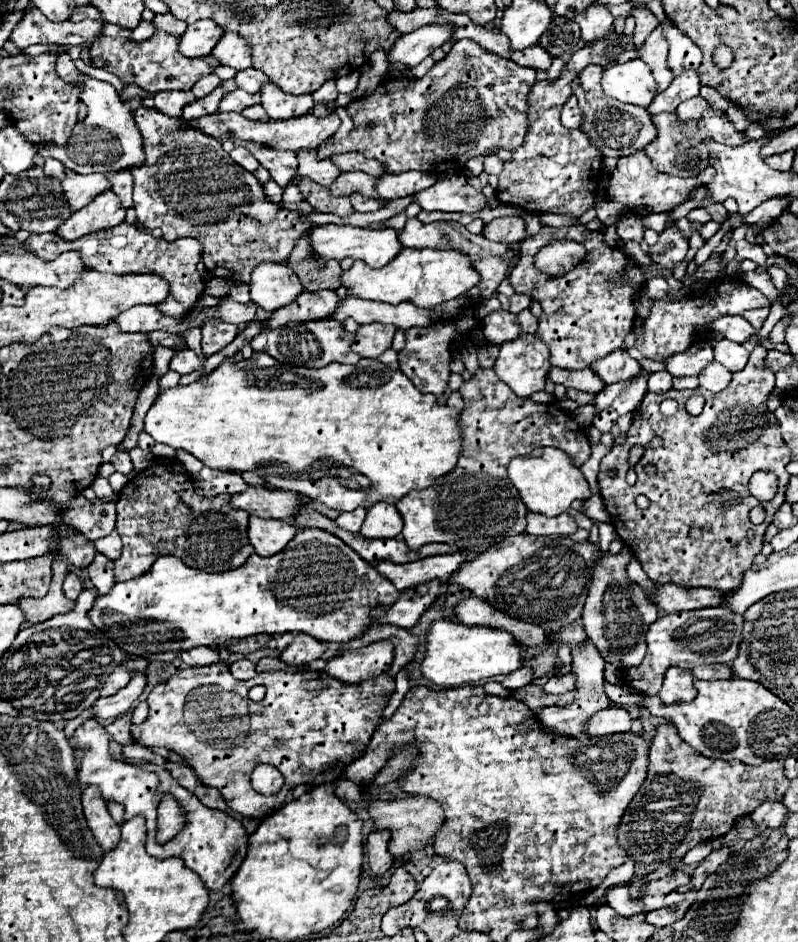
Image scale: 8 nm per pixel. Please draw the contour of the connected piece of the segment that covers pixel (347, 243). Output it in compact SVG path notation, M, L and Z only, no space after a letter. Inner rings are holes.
M313 226L309 232L309 244L311 252L315 258L327 262L327 260L343 260L343 258L353 258L353 260L363 260L373 268L383 268L389 264L401 250L397 232L393 228L381 228L381 230L365 230L365 228L353 228L353 226Z

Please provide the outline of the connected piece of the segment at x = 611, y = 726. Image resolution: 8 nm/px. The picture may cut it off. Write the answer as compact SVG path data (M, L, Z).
M605 708L599 714L595 714L587 722L587 732L591 736L611 736L619 732L629 732L631 728L631 714L625 708Z

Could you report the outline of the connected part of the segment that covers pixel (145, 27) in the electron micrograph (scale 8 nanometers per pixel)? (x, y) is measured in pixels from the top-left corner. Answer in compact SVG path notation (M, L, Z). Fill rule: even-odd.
M141 20L139 26L133 30L131 38L133 38L135 42L143 42L143 40L151 38L153 32L155 32L155 24L153 24L153 22L145 22L145 20Z

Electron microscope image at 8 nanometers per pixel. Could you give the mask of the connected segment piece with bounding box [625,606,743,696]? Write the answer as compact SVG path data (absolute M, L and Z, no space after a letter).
M725 606L717 608L701 608L693 612L679 612L679 614L665 614L657 618L649 626L647 632L647 656L641 668L625 672L625 684L635 688L637 692L655 696L661 690L663 674L671 666L693 670L701 664L731 664L737 658L739 644L743 632L743 616L727 610Z

